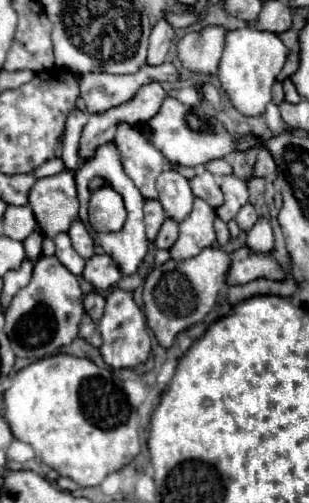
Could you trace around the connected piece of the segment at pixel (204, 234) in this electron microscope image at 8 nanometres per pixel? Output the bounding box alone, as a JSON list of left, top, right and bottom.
[169,199,215,261]

